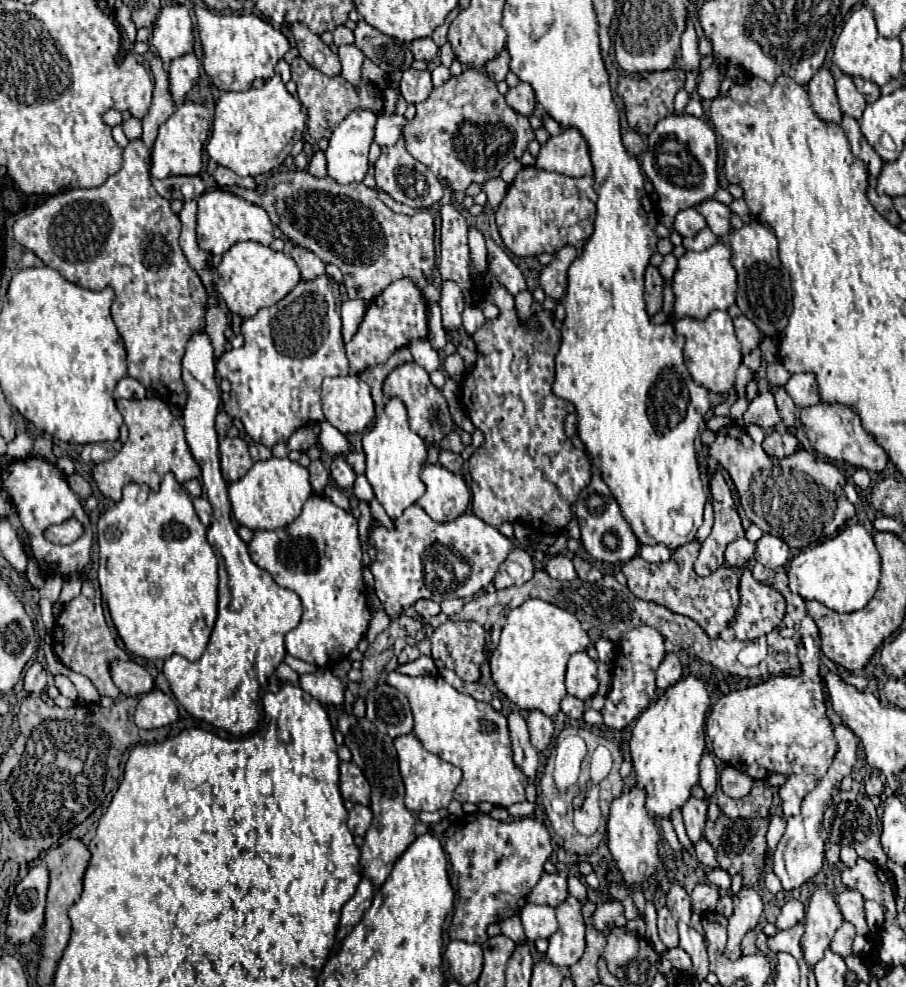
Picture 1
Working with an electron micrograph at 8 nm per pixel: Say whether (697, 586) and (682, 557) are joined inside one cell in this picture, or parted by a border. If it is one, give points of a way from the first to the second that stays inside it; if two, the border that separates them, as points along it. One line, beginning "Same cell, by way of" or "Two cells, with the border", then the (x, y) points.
Same cell, by way of (686, 589)

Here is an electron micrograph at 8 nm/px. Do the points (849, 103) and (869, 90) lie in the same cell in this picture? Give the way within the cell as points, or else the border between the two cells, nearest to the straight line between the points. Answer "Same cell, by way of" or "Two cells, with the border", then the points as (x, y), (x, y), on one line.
Two cells, with the border (851, 76), (852, 81), (856, 86), (856, 89), (858, 89), (858, 91), (862, 95), (864, 95), (867, 103)

